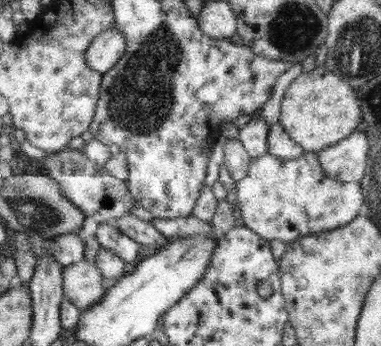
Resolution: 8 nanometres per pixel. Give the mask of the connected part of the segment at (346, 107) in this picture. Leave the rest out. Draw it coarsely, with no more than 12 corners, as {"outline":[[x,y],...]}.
{"outline":[[316,66],[285,89],[278,124],[316,153],[361,114],[341,77]]}

